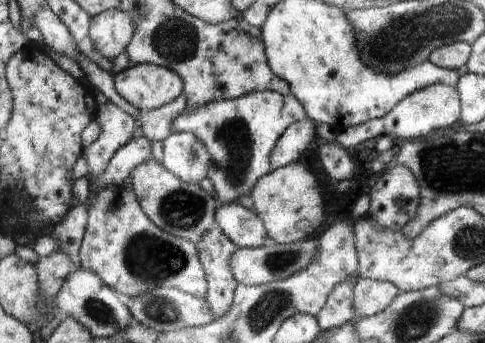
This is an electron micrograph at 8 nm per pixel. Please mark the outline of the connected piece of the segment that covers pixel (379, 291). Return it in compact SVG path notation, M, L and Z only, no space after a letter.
M360 277L355 286L353 309L358 316L377 315L392 306L400 293L393 282Z

